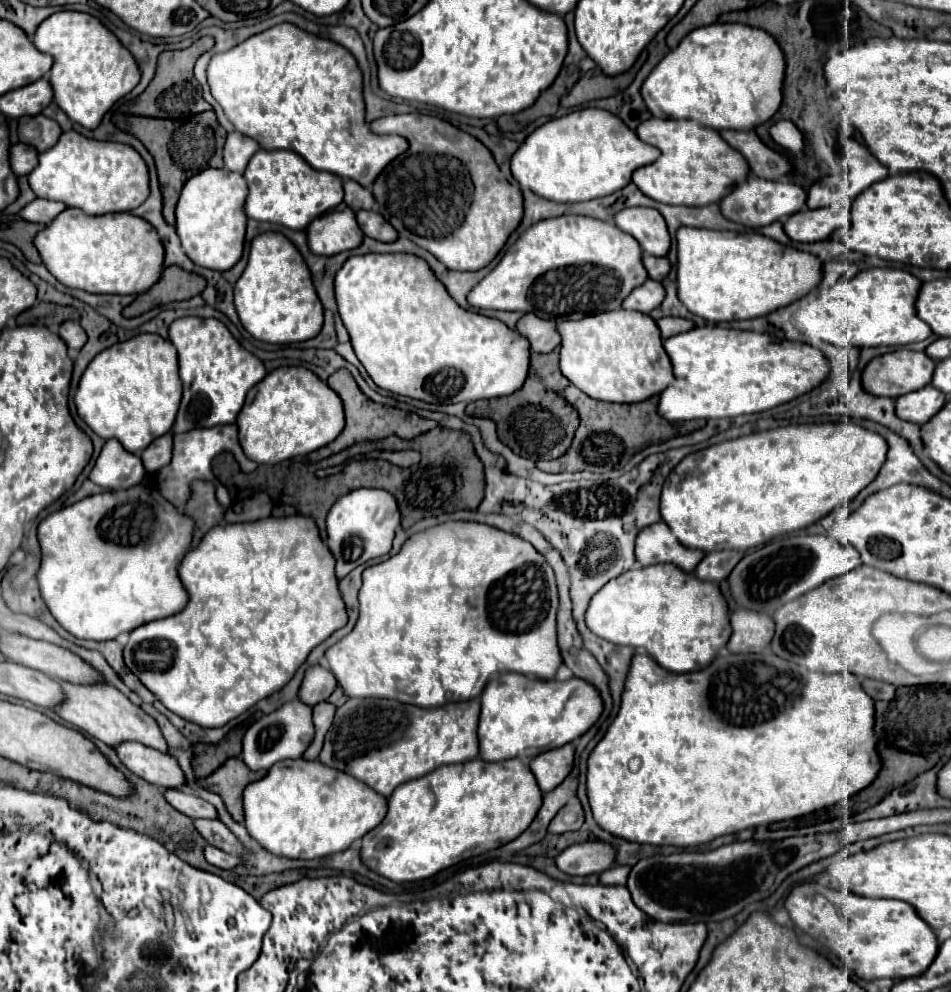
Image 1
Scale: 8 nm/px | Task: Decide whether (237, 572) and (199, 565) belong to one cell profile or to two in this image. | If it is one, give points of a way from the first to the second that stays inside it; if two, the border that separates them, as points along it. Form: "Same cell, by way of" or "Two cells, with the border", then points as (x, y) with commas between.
Same cell, by way of (219, 561)

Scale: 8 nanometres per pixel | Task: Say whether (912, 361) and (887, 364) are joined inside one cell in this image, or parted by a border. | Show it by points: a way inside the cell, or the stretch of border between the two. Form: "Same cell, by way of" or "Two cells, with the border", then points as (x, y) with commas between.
Same cell, by way of (899, 365)

